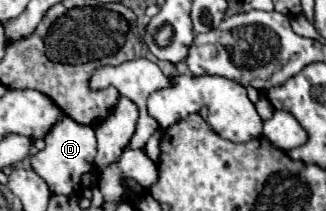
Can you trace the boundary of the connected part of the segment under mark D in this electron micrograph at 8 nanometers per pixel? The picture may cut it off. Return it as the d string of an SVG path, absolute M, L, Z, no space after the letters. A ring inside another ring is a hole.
M64 118L56 128L44 138L46 148L32 154L32 170L48 184L52 194L78 194L82 190L82 176L92 170L92 160L96 156L96 136L94 128L76 124L72 118Z

